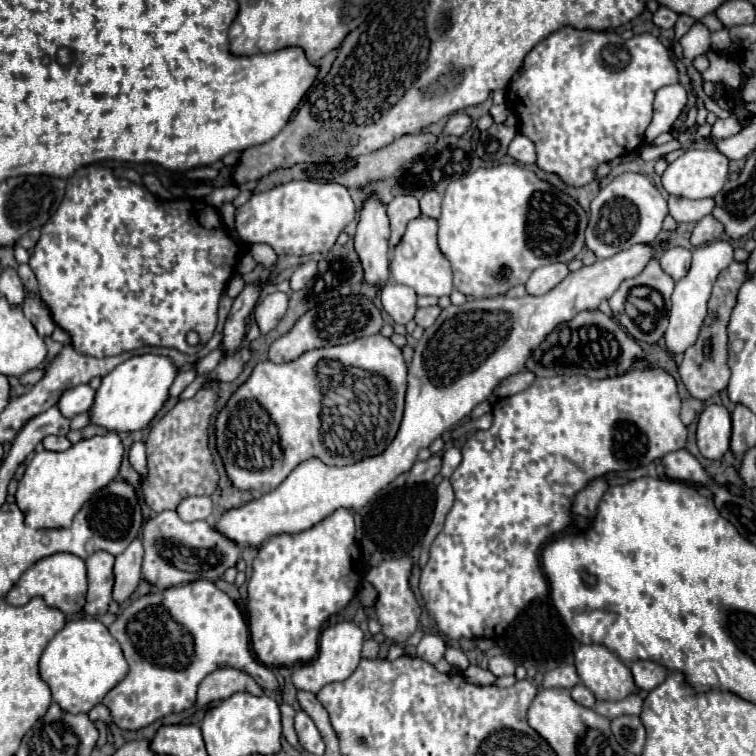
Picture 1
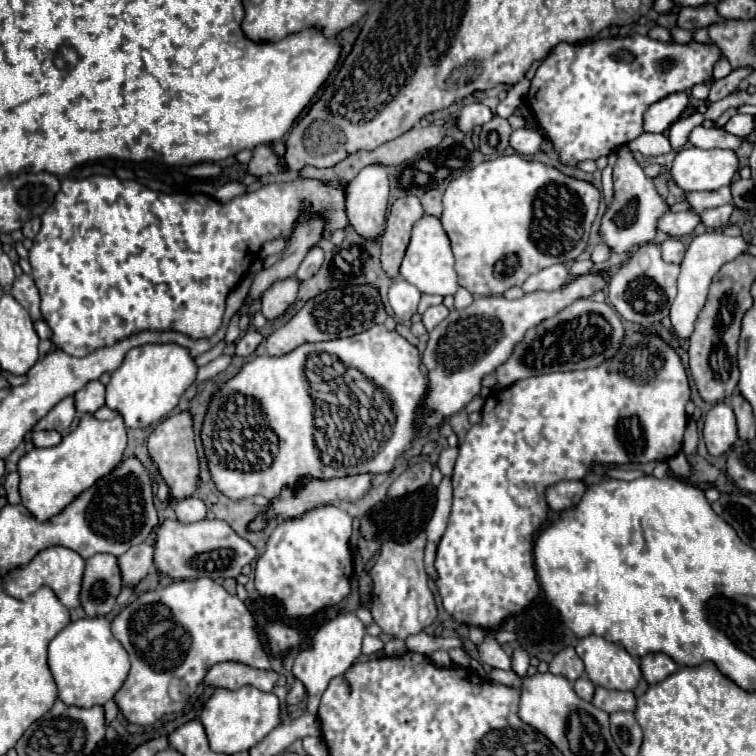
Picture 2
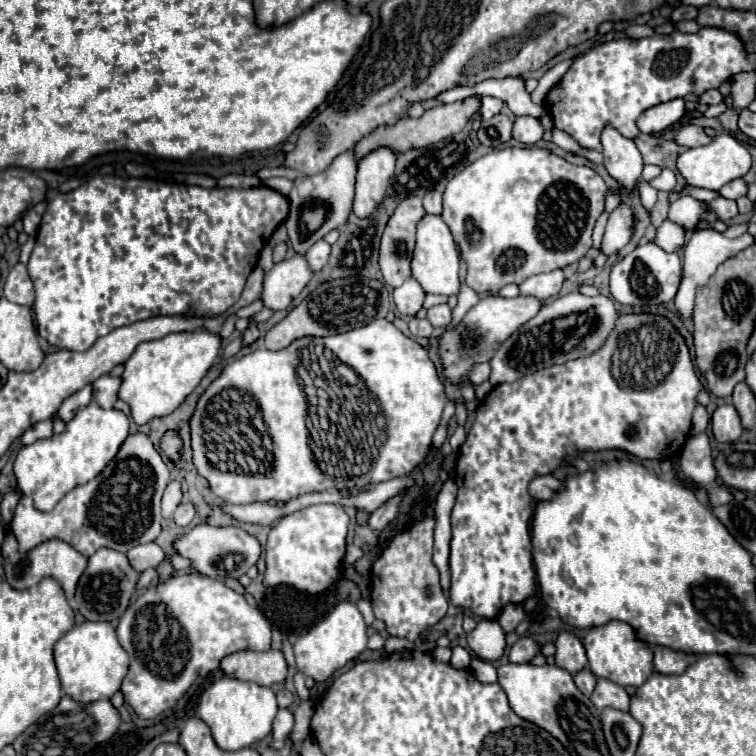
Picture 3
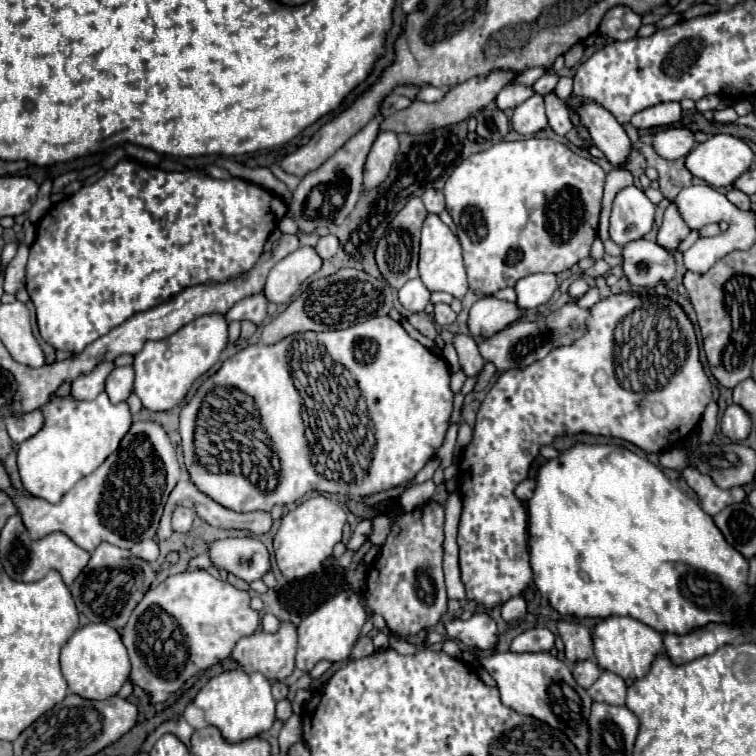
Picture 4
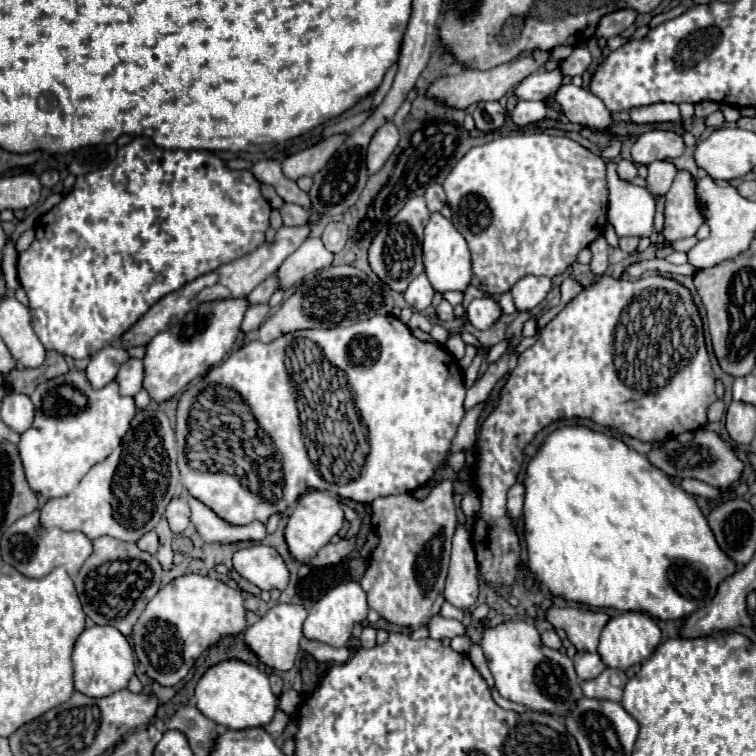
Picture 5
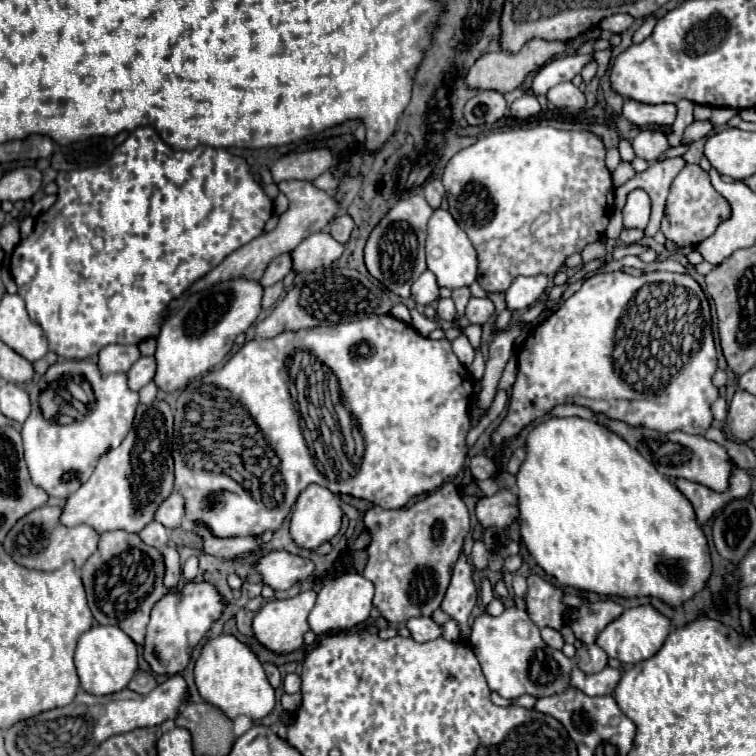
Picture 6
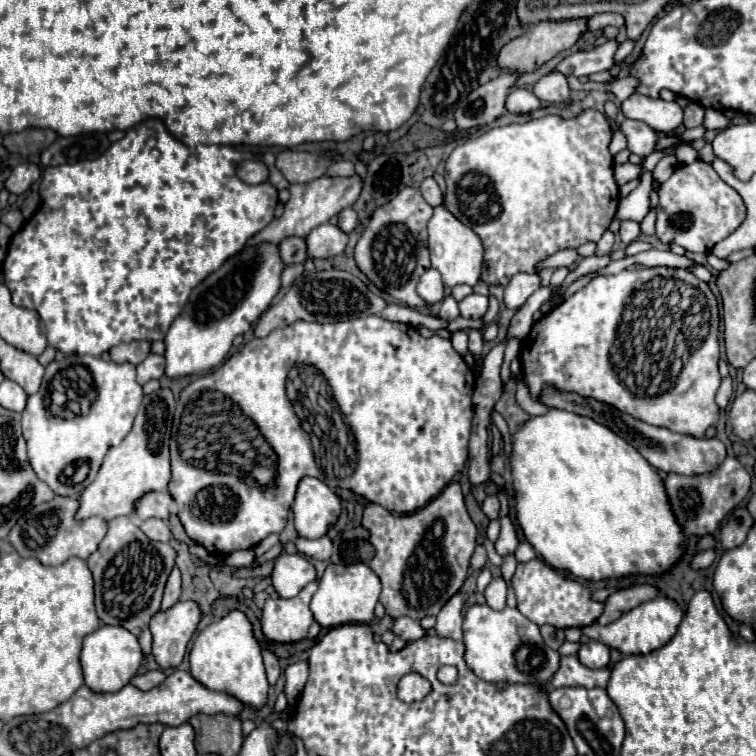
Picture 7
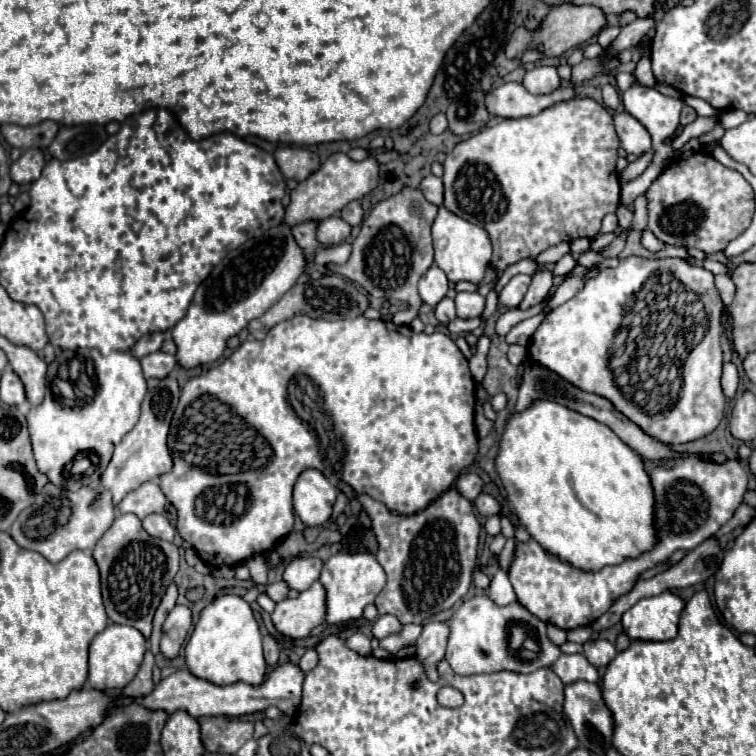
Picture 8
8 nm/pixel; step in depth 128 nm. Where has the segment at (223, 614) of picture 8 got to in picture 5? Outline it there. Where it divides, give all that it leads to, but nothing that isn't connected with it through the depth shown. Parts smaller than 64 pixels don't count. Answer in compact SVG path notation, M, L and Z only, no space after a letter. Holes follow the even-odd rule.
M222 660L210 666L198 680L196 704L198 710L216 724L222 724L230 730L244 730L254 726L266 726L278 708L278 698L270 690L266 672L242 660Z

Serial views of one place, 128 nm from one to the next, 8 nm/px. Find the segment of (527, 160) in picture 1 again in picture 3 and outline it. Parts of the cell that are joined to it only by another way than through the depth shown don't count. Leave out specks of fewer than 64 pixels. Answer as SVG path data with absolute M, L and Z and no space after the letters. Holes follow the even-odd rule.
M518 116L514 120L512 136L518 142L534 146L538 140L542 140L542 134L544 134L544 128L542 128L542 124L540 124L538 118L534 118L534 116Z

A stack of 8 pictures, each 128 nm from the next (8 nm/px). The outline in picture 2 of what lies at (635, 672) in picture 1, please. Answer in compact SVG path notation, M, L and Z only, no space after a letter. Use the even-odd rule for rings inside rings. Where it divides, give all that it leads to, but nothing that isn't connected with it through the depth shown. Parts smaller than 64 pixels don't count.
M646 654L640 658L640 668L648 684L656 684L678 670L678 664L666 654Z

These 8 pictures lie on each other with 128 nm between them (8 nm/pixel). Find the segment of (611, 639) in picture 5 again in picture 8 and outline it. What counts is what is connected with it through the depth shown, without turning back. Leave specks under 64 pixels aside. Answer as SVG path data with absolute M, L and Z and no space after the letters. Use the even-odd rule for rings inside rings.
M672 592L642 598L624 612L622 628L630 640L672 640L678 634L682 608L682 598Z

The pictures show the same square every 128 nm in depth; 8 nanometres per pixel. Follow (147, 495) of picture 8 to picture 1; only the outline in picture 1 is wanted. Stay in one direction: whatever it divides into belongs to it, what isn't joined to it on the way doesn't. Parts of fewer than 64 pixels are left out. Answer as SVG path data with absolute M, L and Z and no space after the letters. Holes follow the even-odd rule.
M192 496L192 498L184 498L178 508L176 508L178 516L186 522L194 522L194 520L208 520L212 514L212 500L208 496Z

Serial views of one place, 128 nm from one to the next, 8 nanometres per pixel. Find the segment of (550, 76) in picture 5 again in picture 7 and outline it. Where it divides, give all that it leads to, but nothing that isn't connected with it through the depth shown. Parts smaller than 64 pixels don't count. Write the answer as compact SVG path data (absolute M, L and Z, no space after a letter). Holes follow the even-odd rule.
M612 38L612 40L606 40L602 46L598 48L592 48L590 52L574 52L570 56L566 56L564 60L558 62L556 70L562 72L564 76L588 76L588 74L594 74L594 72L602 72L602 70L608 70L614 66L614 54L618 50L618 42Z

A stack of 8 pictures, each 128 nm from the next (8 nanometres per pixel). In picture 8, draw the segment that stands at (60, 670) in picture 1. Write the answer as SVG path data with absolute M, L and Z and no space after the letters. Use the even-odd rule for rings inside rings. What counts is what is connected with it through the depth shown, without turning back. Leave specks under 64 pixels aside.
M108 624L104 632L96 634L90 644L90 674L88 686L96 690L122 690L140 670L146 652L146 638L132 626Z

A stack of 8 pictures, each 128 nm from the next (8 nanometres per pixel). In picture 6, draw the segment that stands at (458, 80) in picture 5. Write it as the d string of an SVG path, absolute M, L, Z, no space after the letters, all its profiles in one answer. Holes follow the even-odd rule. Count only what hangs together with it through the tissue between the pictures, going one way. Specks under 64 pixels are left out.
M532 38L528 44L524 44L524 48L518 54L510 54L510 52L504 52L504 50L484 54L480 60L476 60L476 64L466 74L466 84L470 88L498 90L498 92L506 94L506 92L518 88L530 72L538 72L548 60L564 54L564 50L566 50L566 42L548 42L548 40Z

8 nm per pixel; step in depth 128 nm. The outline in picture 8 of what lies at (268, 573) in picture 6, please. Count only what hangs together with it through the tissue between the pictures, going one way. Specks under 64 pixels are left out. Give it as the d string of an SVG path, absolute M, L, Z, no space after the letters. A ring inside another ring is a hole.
M298 556L294 558L286 570L284 570L284 580L288 582L288 586L292 590L308 590L312 582L316 582L320 578L320 570L322 570L324 562L320 558L314 556Z

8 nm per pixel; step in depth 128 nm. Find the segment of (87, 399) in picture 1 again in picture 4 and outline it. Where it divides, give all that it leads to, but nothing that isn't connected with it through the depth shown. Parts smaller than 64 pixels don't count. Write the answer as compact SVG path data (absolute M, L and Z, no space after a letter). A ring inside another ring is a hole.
M118 366L112 370L112 374L106 380L106 392L110 400L122 402L132 394L132 384L134 384L134 368L132 366Z

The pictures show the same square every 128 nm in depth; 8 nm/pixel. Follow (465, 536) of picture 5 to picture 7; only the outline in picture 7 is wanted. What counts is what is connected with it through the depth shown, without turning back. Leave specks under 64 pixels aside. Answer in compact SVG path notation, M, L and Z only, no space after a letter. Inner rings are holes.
M458 592L448 600L448 604L440 610L436 616L436 636L440 638L452 638L452 640L462 640L462 608L464 608L464 594Z

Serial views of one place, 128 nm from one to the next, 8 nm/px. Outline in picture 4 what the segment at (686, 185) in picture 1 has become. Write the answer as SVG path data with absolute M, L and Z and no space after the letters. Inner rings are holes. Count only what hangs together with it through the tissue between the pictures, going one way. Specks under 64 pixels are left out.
M716 134L700 142L686 156L686 168L714 188L728 188L750 168L752 160L754 152L746 140L730 134Z

